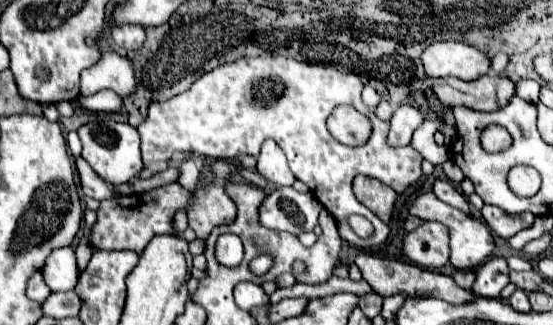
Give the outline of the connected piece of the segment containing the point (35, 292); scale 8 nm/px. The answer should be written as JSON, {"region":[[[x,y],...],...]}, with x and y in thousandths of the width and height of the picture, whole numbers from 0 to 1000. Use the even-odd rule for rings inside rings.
{"region":[[[63,837],[49,868],[49,917],[63,923],[63,929],[78,929],[89,905],[92,905],[92,892],[81,880],[74,837]]]}

